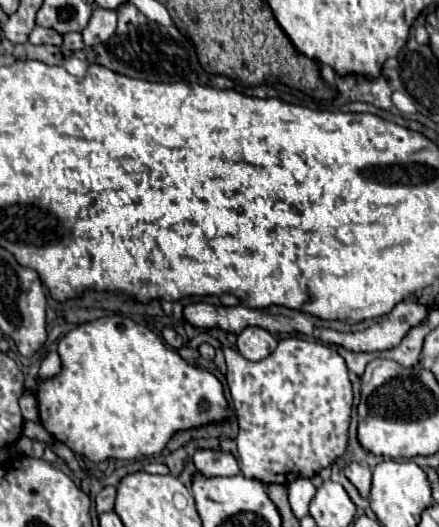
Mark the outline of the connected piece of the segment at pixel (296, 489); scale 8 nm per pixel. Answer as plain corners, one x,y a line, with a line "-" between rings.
299,477
297,481
293,481
289,485
289,503
295,511
305,511
313,495
315,495
315,487
313,487
311,479

